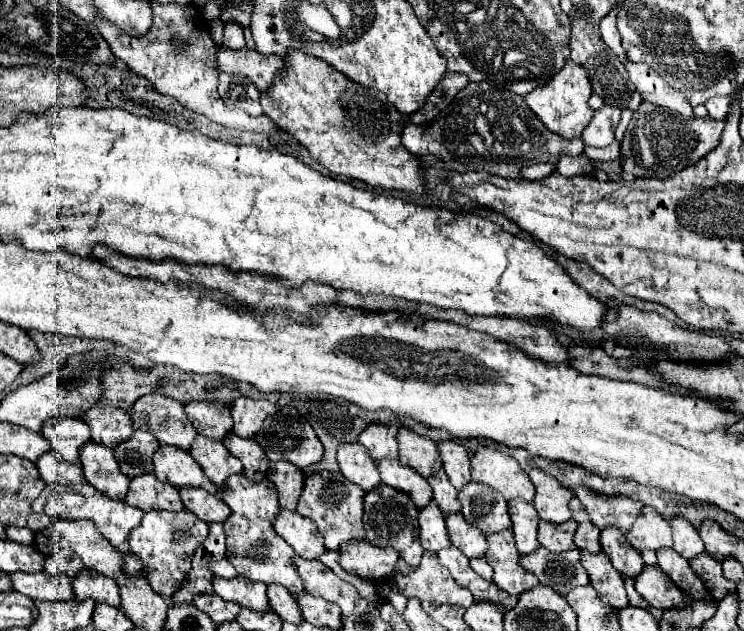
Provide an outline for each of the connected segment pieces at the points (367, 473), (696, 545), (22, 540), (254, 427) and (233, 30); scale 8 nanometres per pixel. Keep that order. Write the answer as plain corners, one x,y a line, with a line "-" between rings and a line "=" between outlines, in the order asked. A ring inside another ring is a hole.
359,442
341,444
337,448
337,462
341,466
343,476
349,482
361,486
365,492
369,492
375,486
379,486
381,478
379,478
377,464
369,456
367,448
363,448
363,444
359,444
=
675,516
671,520
671,528
673,528
673,550
677,554
681,554
683,558
691,560
705,550
699,532
695,530
695,526
687,518
=
7,528
7,538
13,540
13,542
19,542
19,544
27,544
27,546
31,546
35,534
33,534
29,528
=
237,398
231,404
233,414
233,432
243,438
253,438
263,426
263,420
267,416
277,414
277,406
269,400
253,400
253,398
=
229,22
229,24
225,26
225,34
223,34
223,42
221,42
221,46
225,46
225,48
233,48
233,50
245,48
243,28
237,26
235,22

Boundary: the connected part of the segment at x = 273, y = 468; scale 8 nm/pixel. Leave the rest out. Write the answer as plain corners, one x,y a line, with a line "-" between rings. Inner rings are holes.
269,462
267,478
275,484
279,492
279,506
295,510
303,490
303,470
291,462

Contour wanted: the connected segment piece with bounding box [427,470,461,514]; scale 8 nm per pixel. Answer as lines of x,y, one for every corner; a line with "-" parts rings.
443,470
435,472
433,476
429,476
429,486
433,488
433,500
437,500
439,508
445,514
451,512
459,512
459,498
457,498
457,490
453,488
453,484
447,480
447,474

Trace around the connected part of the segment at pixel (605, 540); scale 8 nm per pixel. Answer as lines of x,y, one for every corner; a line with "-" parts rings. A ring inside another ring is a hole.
603,528
599,534
599,542
603,552
615,566
615,570
619,570
623,576
633,578
643,570
643,558
639,550
635,550
629,542
625,542
623,534
625,532
619,528

